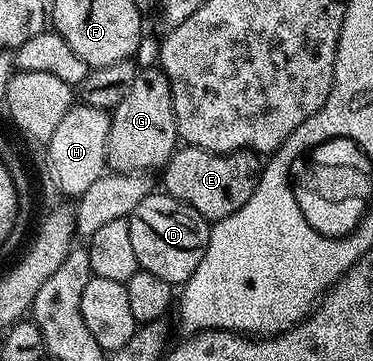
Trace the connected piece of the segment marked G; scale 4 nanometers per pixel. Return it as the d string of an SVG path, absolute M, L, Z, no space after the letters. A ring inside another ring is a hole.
M141 67L126 98L111 109L112 125L108 135L107 167L112 172L147 173L147 168L163 169L178 148L174 102L168 75L159 67Z

